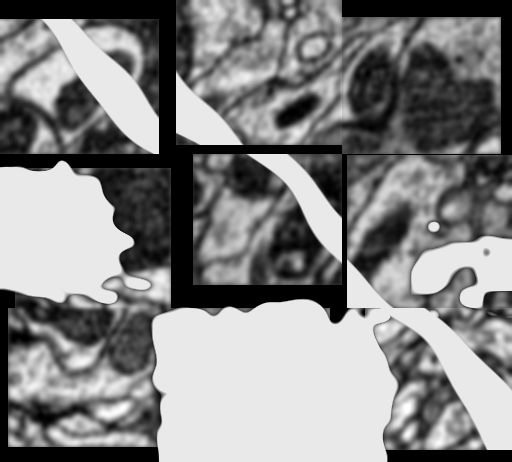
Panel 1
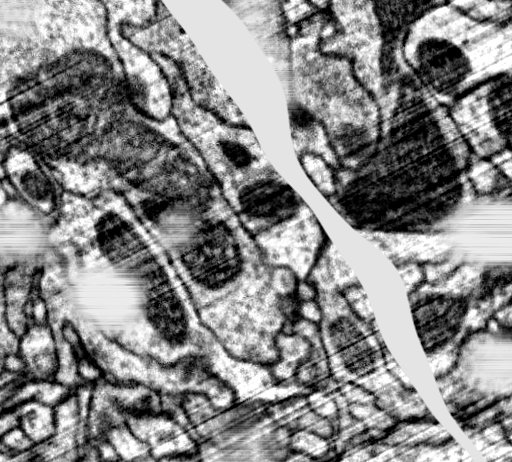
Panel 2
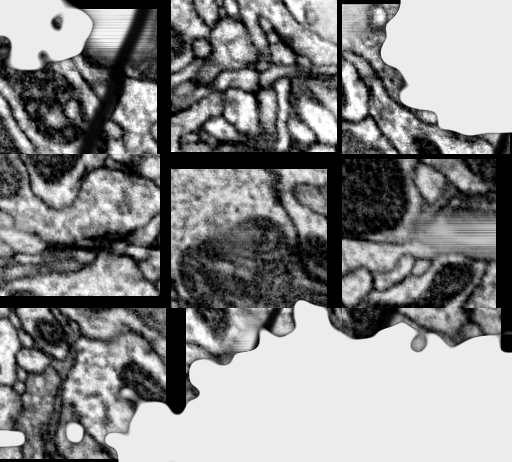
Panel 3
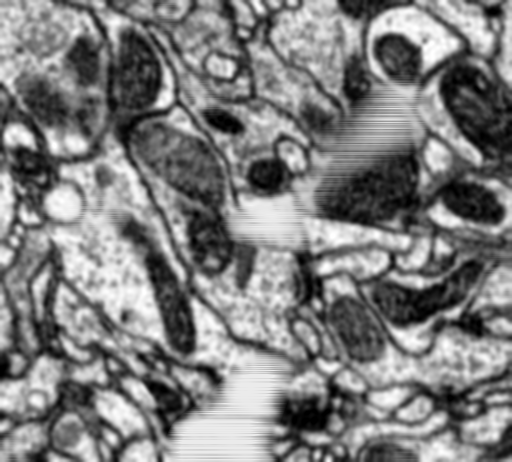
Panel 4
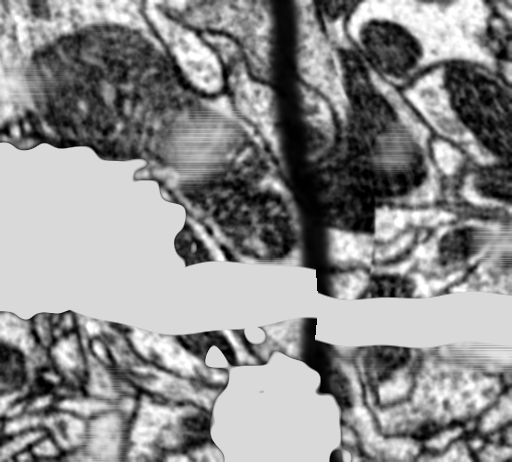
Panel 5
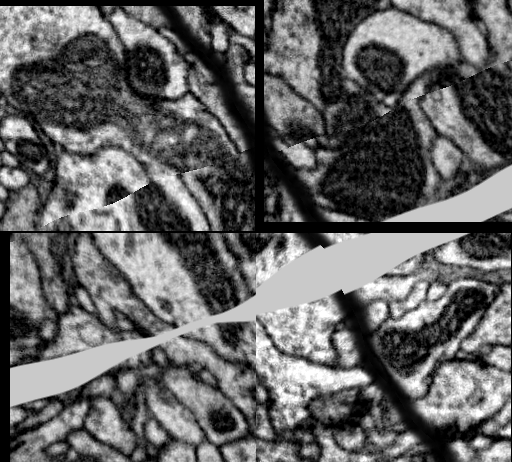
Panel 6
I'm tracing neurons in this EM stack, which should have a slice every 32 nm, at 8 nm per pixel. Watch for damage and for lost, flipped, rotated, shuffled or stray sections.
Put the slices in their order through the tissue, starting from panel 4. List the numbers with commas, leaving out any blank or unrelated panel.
4, 1, 6, 3, 2, 5

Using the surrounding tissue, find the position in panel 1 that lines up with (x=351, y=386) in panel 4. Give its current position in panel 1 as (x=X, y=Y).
(x=146, y=395)

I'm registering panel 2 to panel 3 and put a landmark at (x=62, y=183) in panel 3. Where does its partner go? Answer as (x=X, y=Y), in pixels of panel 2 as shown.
(x=440, y=348)

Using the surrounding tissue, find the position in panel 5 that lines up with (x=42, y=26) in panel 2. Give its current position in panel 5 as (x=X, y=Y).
(x=60, y=0)

